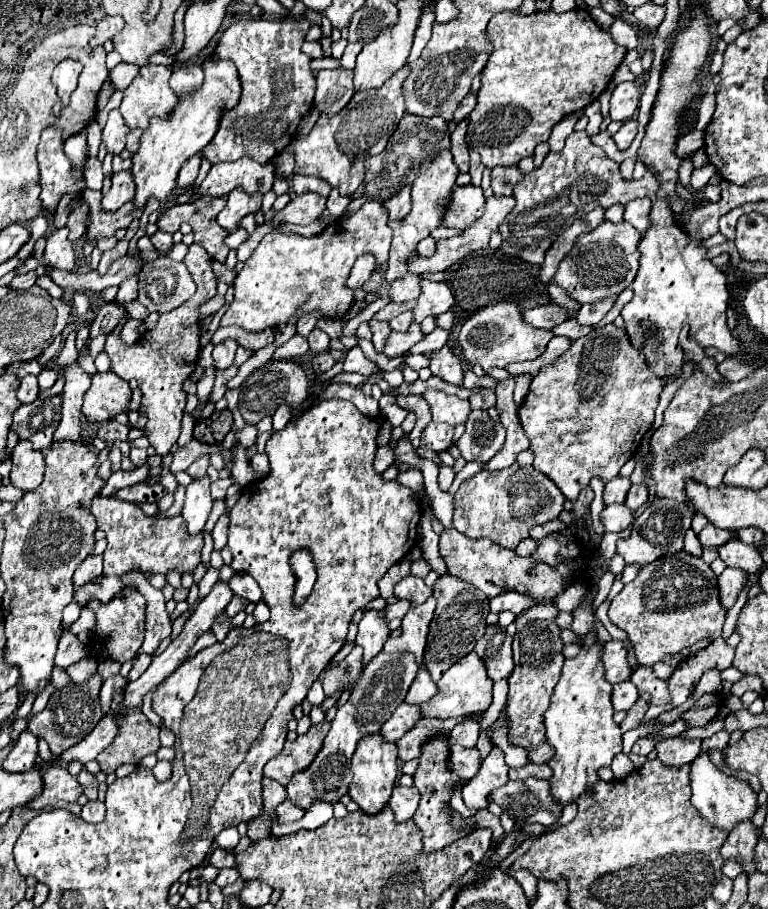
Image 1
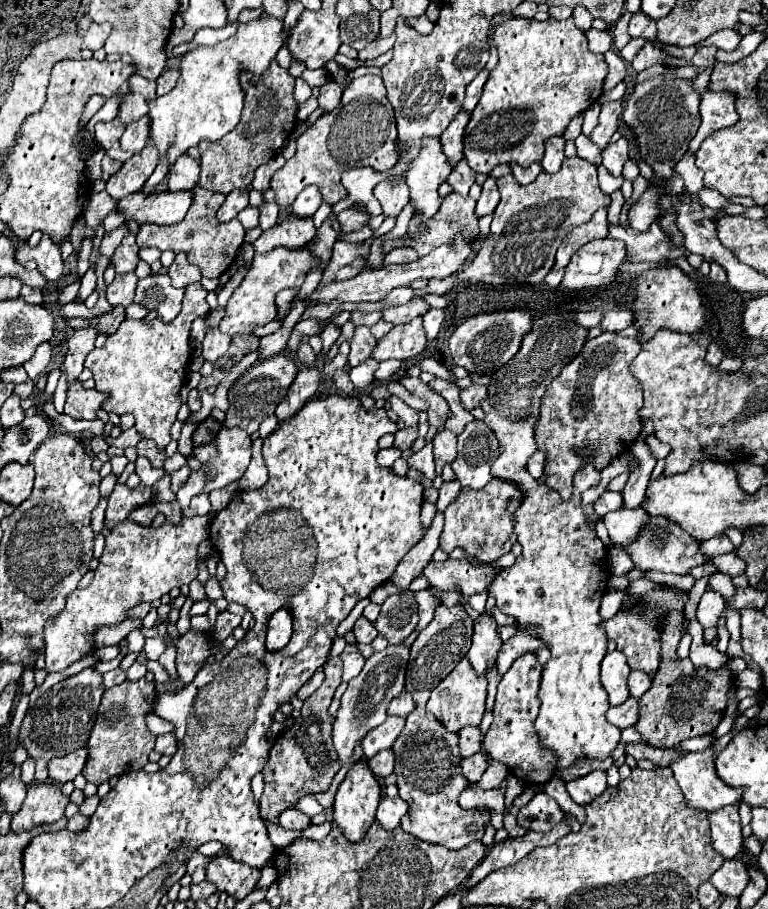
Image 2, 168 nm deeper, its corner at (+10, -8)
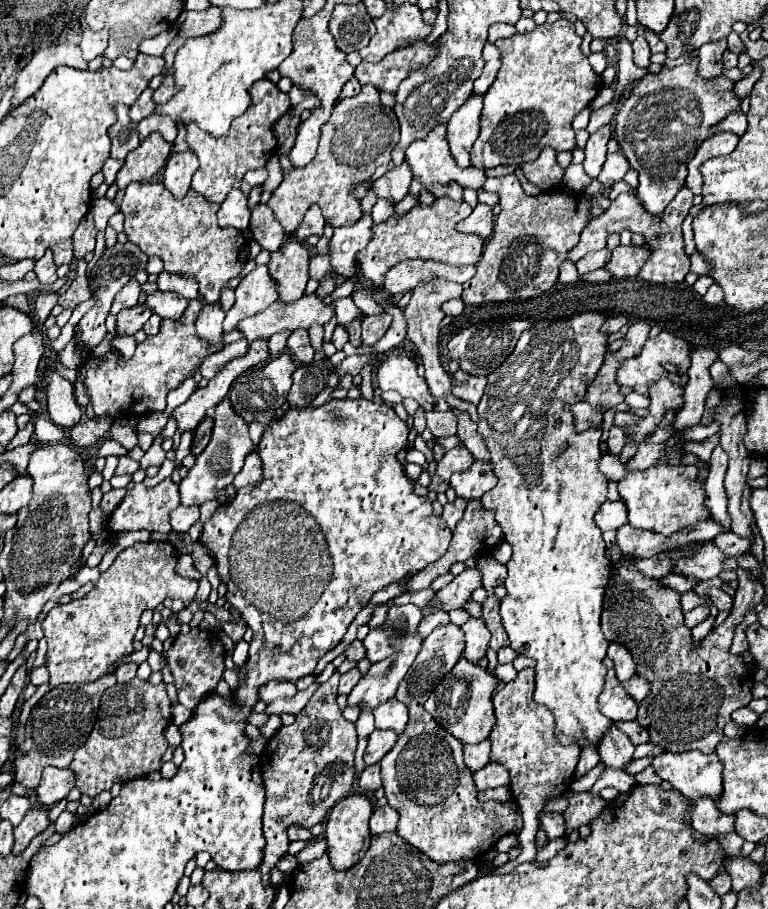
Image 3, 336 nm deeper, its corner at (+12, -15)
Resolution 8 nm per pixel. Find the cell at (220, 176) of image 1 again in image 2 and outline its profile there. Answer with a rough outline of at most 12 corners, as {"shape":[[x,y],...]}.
{"shape":[[141,191],[123,197],[117,211],[139,225],[177,225],[193,191]]}

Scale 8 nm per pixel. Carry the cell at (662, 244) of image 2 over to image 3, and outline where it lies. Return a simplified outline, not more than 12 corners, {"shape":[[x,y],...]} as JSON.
{"shape":[[619,246],[607,264],[613,278],[633,278],[649,248]]}

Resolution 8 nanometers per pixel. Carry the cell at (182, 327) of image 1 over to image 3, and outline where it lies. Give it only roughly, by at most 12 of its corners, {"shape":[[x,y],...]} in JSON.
{"shape":[[177,324],[83,364],[97,416],[163,412],[171,390],[217,352]]}

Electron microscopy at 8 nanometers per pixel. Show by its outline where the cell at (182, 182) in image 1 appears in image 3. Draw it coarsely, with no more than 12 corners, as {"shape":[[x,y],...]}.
{"shape":[[191,150],[175,152],[163,184],[175,198],[191,190],[199,166]]}

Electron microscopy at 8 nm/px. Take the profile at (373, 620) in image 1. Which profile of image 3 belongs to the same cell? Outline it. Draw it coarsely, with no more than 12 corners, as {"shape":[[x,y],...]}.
{"shape":[[357,668],[343,674],[339,682],[339,694],[349,694],[359,682]]}

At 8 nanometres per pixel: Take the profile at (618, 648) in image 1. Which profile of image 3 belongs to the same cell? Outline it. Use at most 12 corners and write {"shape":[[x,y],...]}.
{"shape":[[615,670],[605,676],[599,710],[611,722],[637,718],[637,702]]}

